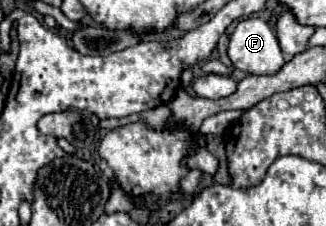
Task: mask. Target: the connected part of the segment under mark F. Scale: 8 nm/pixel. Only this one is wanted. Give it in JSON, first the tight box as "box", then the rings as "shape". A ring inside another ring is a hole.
{"box":[228,17,284,75],"shape":[[[260,17],[242,19],[230,35],[228,57],[244,73],[270,75],[284,65],[274,29]]]}

